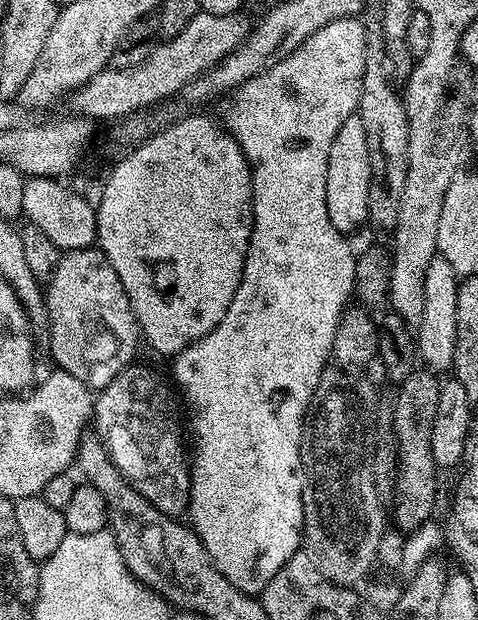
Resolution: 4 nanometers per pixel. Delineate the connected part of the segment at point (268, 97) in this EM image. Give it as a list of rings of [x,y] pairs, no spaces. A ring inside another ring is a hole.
[[[345,16],[333,22],[327,22],[314,36],[310,36],[294,52],[290,52],[280,62],[267,66],[262,73],[246,80],[241,86],[227,95],[228,103],[224,106],[222,125],[232,139],[242,148],[252,167],[252,231],[250,244],[246,252],[246,260],[242,268],[242,280],[238,284],[238,292],[234,292],[234,300],[230,300],[230,308],[226,308],[226,316],[206,336],[191,342],[185,350],[175,355],[171,377],[176,377],[175,385],[179,393],[192,405],[196,415],[192,418],[192,434],[196,437],[196,455],[190,458],[192,487],[188,497],[187,517],[195,530],[200,543],[212,557],[212,563],[244,594],[259,595],[264,585],[270,581],[301,549],[304,532],[304,476],[300,469],[300,431],[304,428],[304,420],[308,405],[312,402],[314,392],[318,388],[318,380],[329,365],[332,358],[332,345],[336,329],[340,323],[340,315],[344,313],[353,297],[356,288],[357,251],[352,251],[349,239],[334,224],[330,224],[330,212],[326,212],[326,168],[330,160],[330,144],[334,144],[334,136],[338,136],[338,128],[346,124],[346,120],[357,113],[362,92],[362,74],[366,68],[366,40],[368,32],[365,23],[356,16]]]

